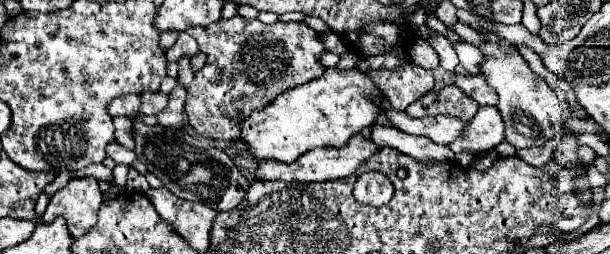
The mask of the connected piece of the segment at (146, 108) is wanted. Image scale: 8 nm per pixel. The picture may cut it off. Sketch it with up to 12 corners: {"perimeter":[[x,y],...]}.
{"perimeter":[[163,92],[141,96],[141,114],[159,114],[167,104]]}

